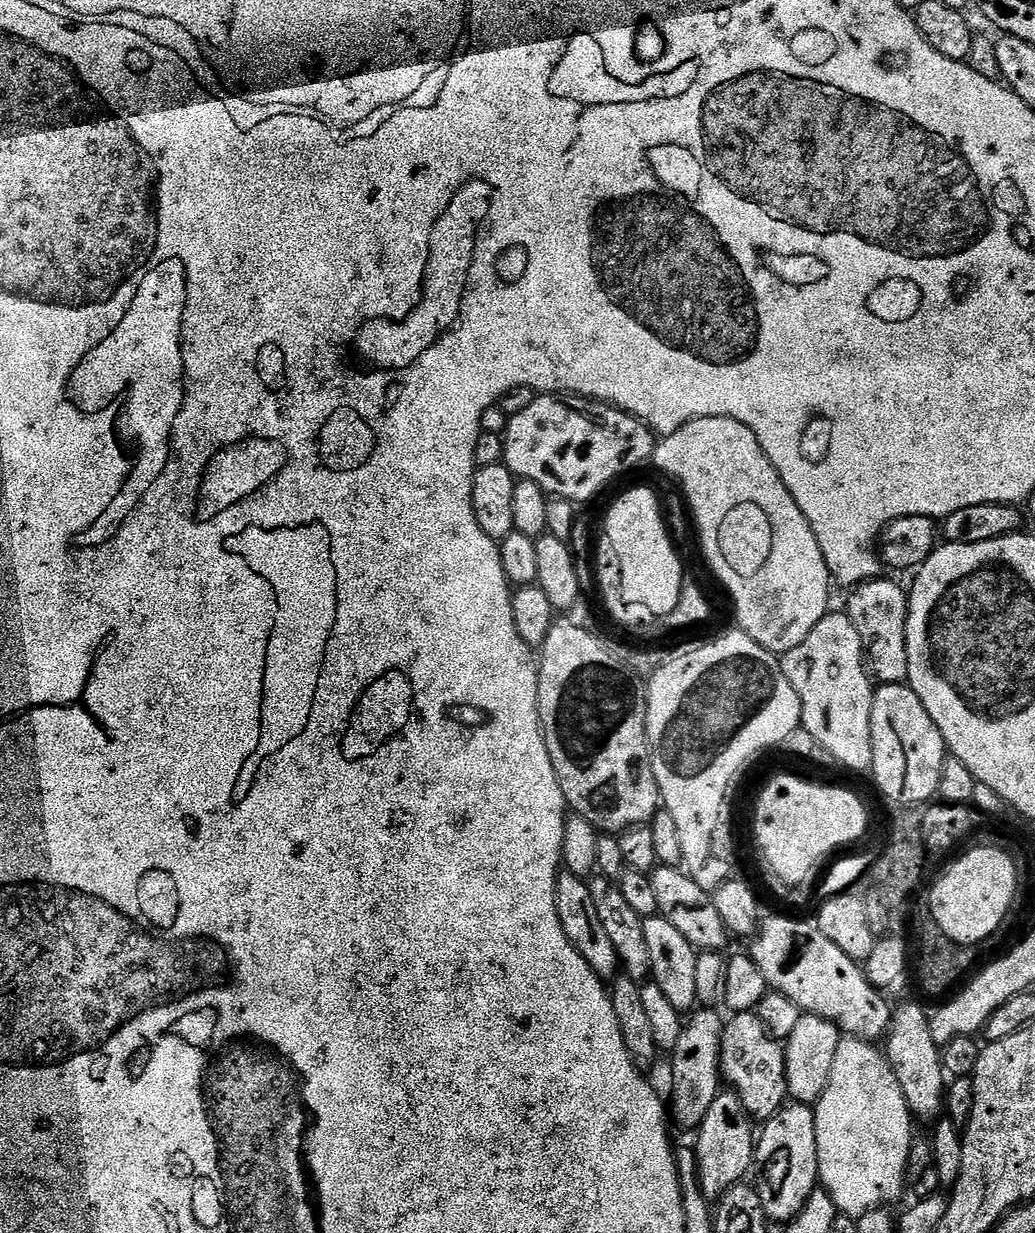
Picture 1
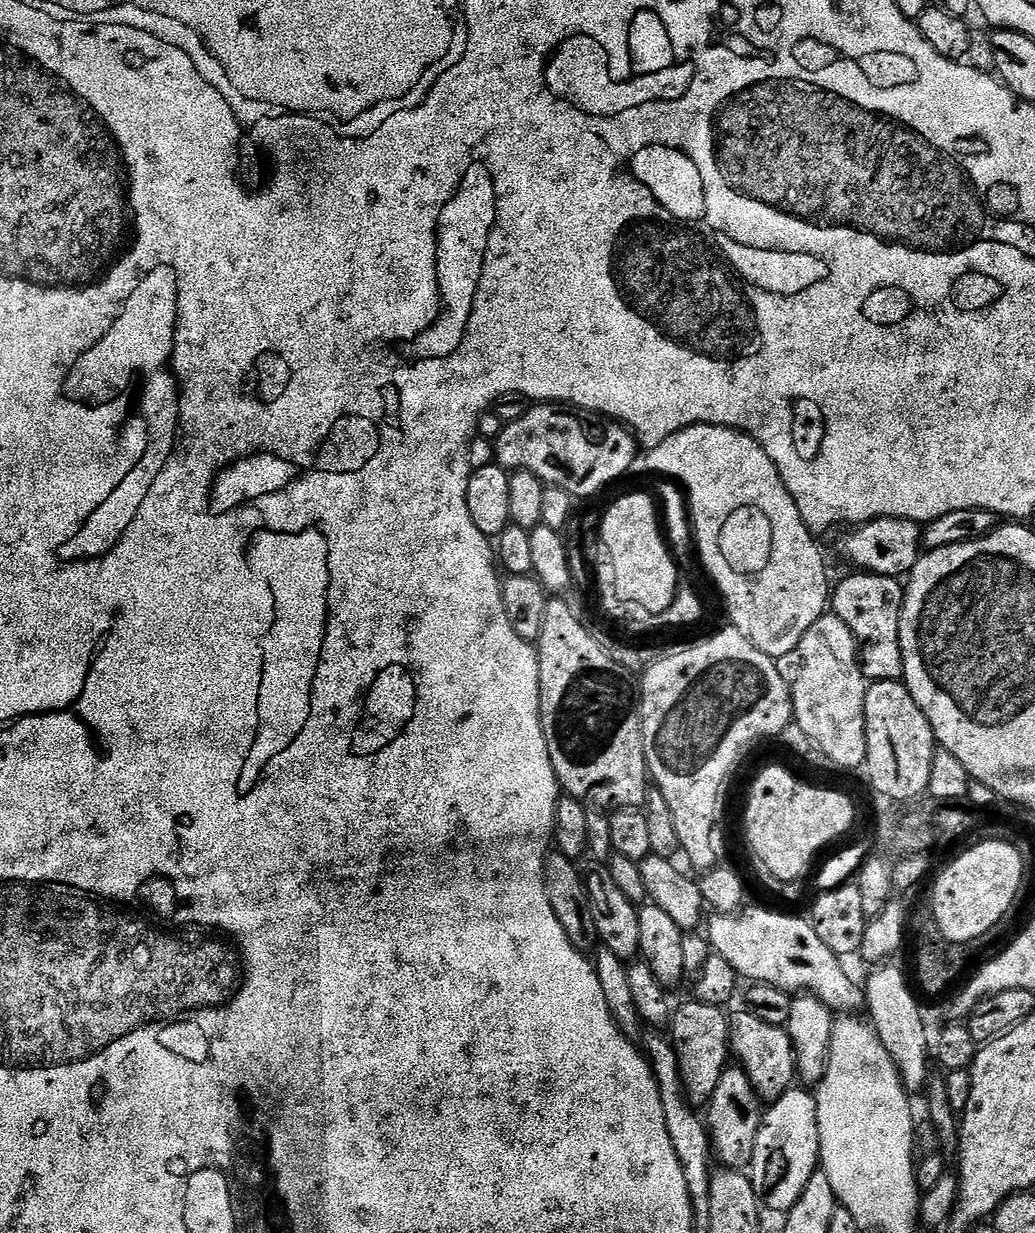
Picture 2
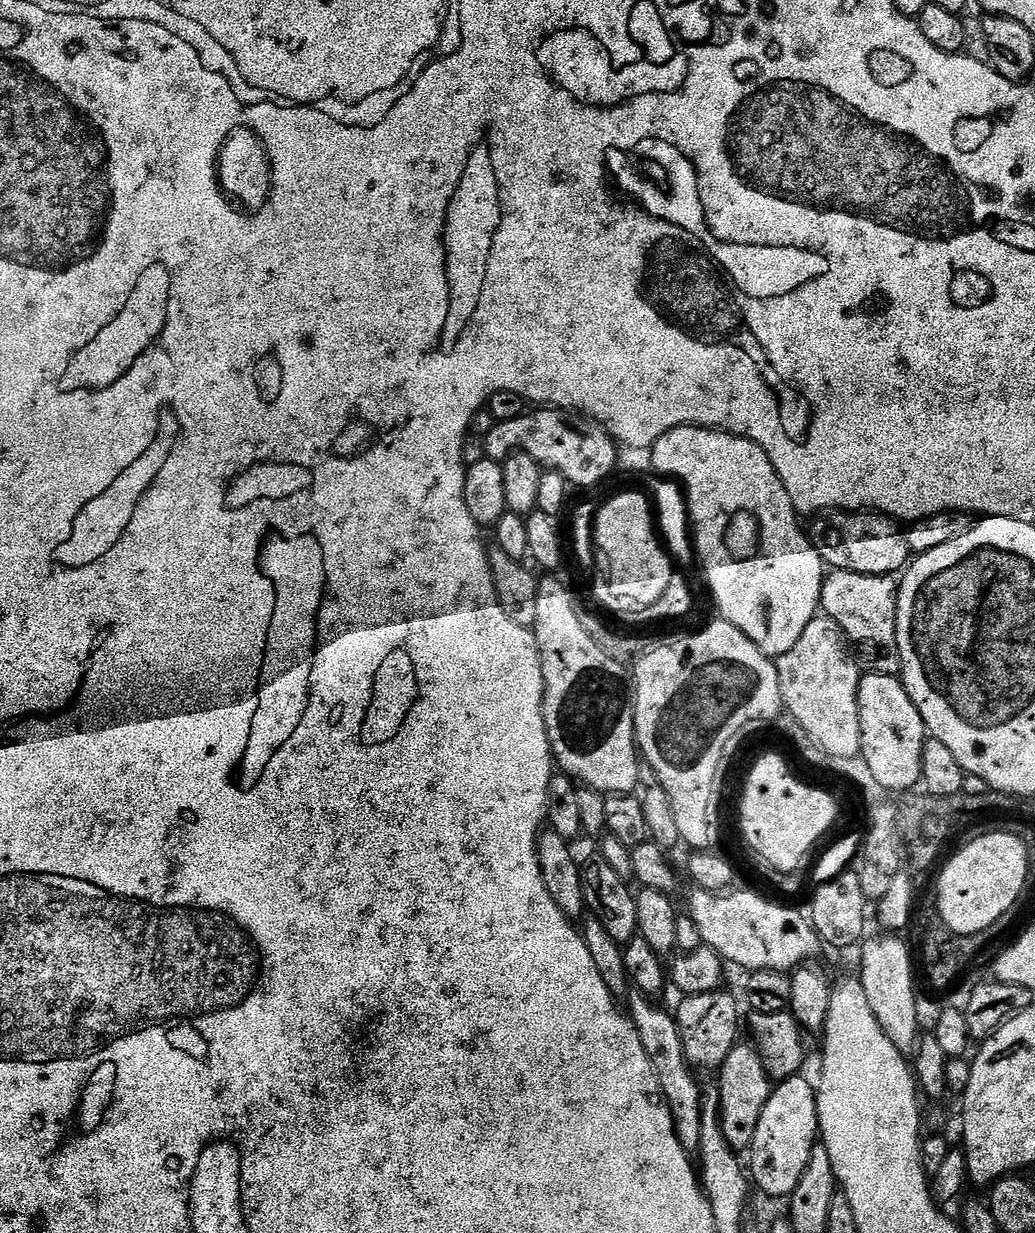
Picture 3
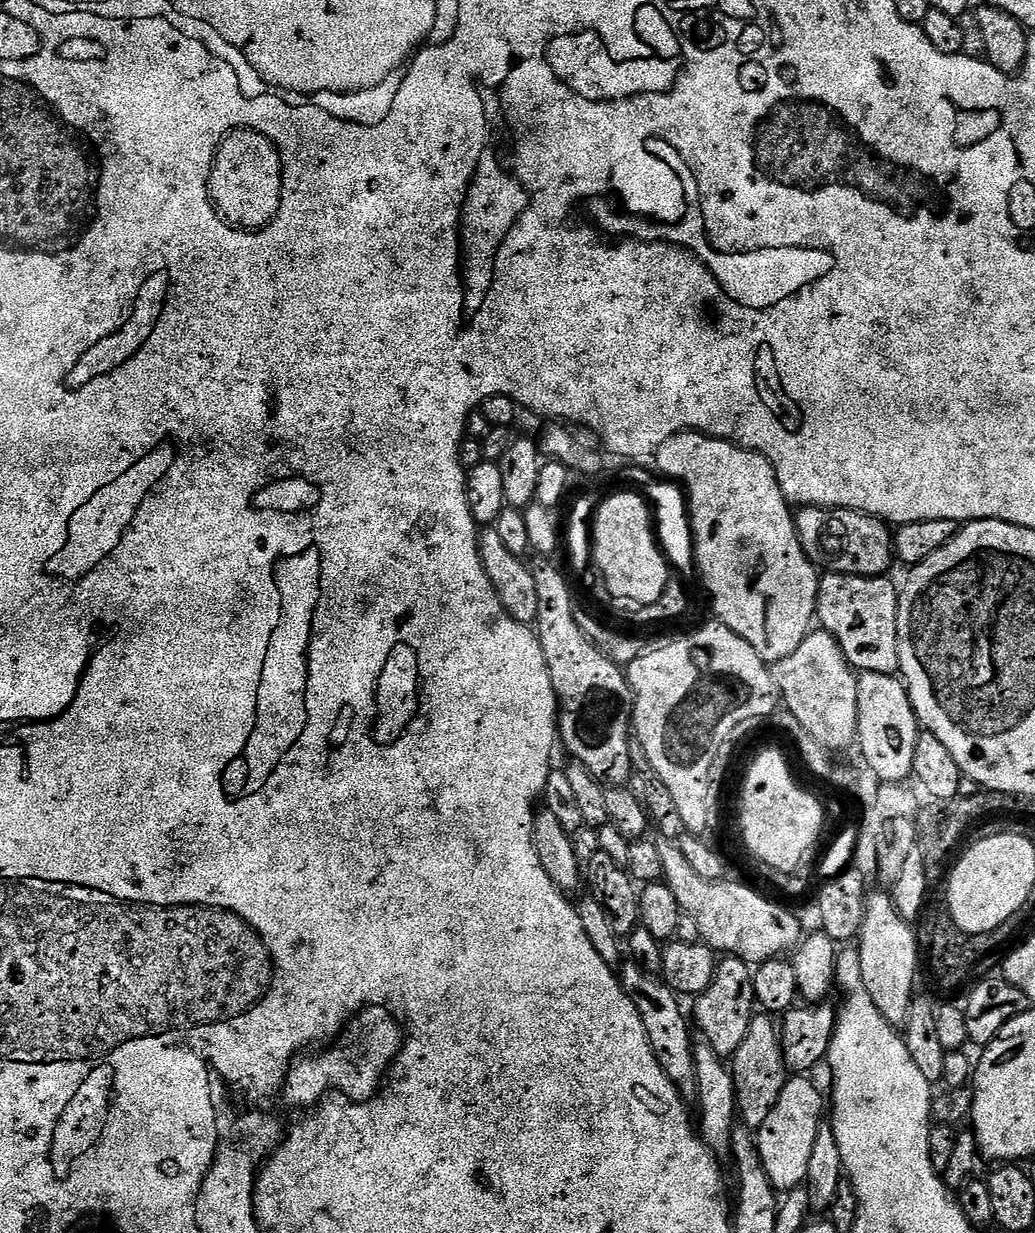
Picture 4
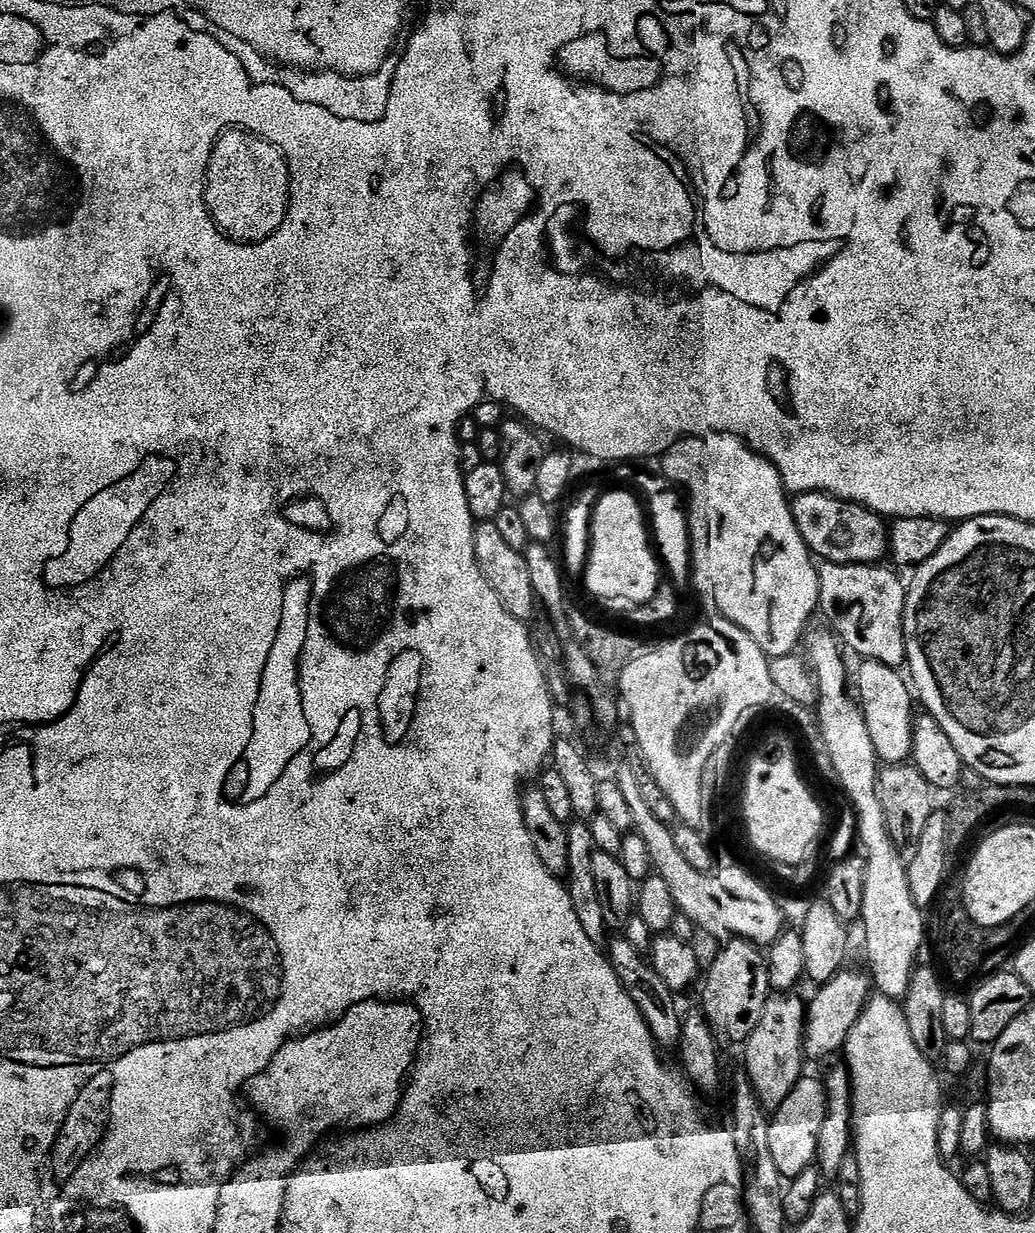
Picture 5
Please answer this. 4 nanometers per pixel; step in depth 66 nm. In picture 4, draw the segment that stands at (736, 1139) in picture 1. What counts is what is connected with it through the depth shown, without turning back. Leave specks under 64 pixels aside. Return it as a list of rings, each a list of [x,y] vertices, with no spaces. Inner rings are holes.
[[[753,1015],[750,1030],[742,1038],[742,1046],[730,1057],[732,1082],[736,1088],[736,1111],[747,1127],[759,1130],[762,1122],[770,1118],[770,1110],[778,1102],[785,1082],[790,1079],[789,1069],[784,1062],[784,1048],[780,1044],[780,1028],[771,1015]]]

